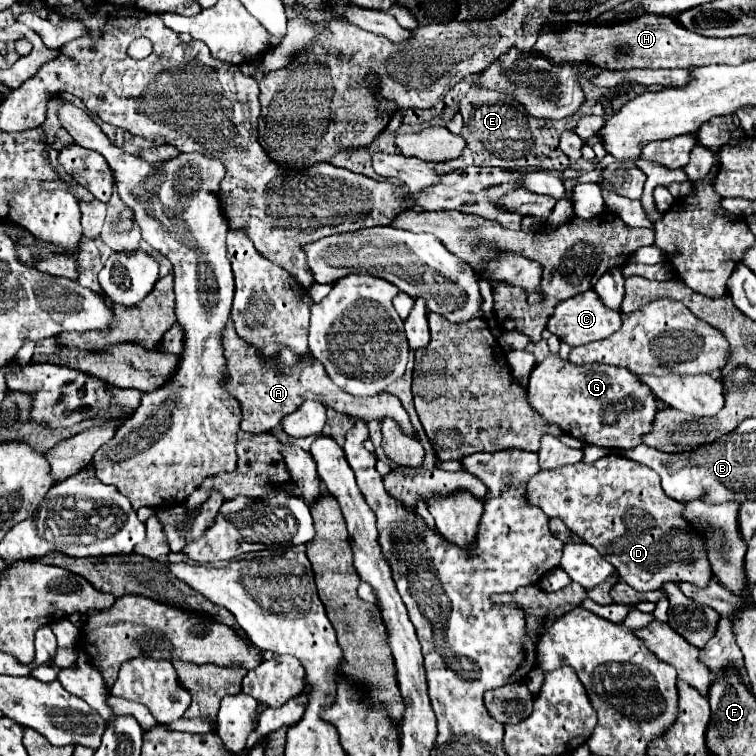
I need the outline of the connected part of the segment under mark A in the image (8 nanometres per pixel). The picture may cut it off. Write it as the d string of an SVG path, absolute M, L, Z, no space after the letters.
M229 319L229 325L225 325L225 333L223 333L221 341L223 341L223 357L227 363L223 385L225 385L225 391L229 391L231 397L239 401L241 413L243 413L241 429L247 433L265 433L265 431L281 425L285 415L293 413L299 405L313 399L313 401L323 403L329 409L353 415L363 421L371 421L371 419L381 421L383 417L391 417L401 425L401 429L405 433L415 437L415 431L409 423L409 415L401 407L401 403L395 395L381 393L381 395L373 395L373 397L353 397L353 395L345 393L343 389L337 389L337 385L333 385L333 381L329 381L329 375L325 373L323 365L317 359L301 361L301 365L293 365L293 369L285 369L285 365L281 365L281 363L273 365L271 361L265 361L265 357L257 357L257 349L253 349L253 345L245 345L245 341L233 329L231 319Z

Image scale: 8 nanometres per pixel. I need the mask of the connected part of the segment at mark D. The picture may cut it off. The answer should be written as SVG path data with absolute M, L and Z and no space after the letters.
M605 455L591 465L575 463L557 469L541 469L529 481L527 491L531 505L541 507L549 517L559 517L575 535L593 545L613 567L617 567L619 577L635 591L657 591L665 581L689 581L697 587L707 587L709 579L713 577L707 553L701 547L701 537L681 517L683 505L665 495L659 483L659 475L647 465L641 465L627 457Z

